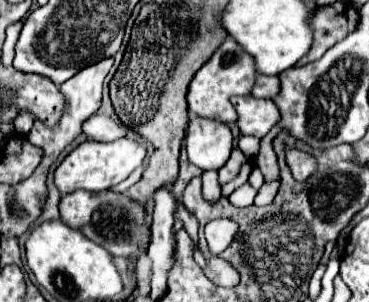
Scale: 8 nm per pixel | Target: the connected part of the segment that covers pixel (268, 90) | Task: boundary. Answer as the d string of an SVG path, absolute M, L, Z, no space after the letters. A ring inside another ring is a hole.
M259 74L257 76L257 82L253 86L253 96L255 98L275 98L279 94L279 78L277 76L265 76L265 74Z

